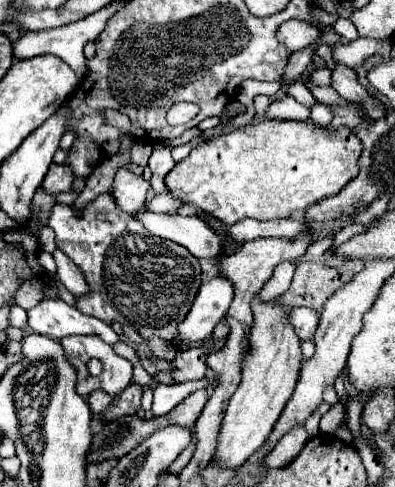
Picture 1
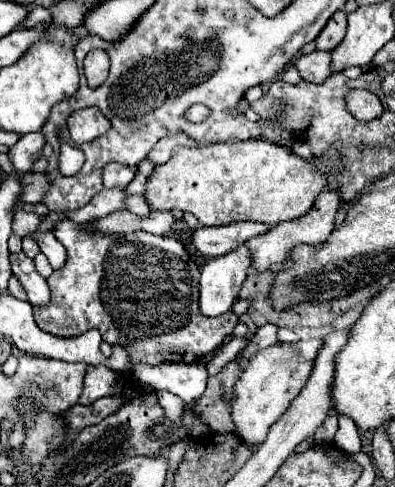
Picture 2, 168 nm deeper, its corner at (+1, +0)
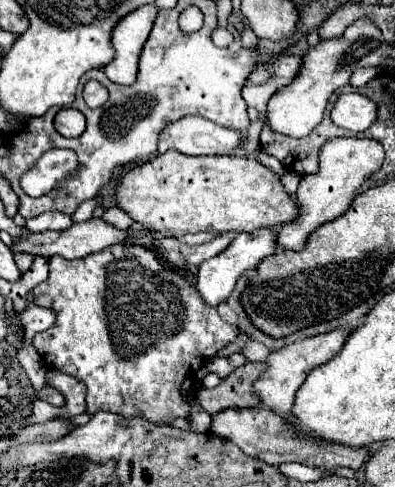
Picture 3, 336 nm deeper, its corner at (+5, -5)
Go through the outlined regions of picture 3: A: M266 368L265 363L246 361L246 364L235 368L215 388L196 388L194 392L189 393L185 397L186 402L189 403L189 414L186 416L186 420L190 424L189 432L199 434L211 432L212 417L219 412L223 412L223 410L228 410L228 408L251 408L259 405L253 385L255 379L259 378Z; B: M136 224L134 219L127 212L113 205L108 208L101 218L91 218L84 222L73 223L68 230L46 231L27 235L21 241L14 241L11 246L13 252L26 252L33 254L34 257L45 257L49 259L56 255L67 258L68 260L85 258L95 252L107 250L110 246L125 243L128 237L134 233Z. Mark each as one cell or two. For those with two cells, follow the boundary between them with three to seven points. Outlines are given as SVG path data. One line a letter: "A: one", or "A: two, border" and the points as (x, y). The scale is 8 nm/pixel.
A: two, border (194, 392), (200, 404), (212, 416)
B: two, border (101, 218), (117, 227), (130, 227), (133, 229)

